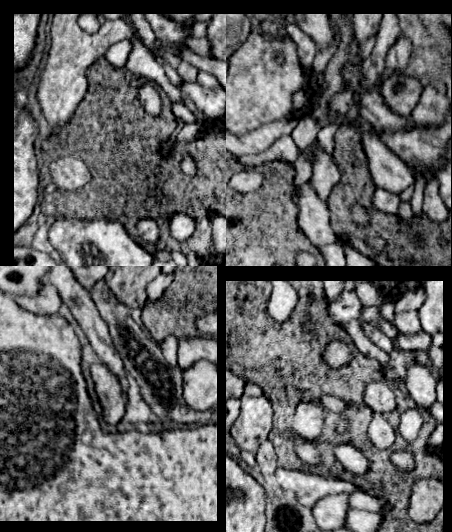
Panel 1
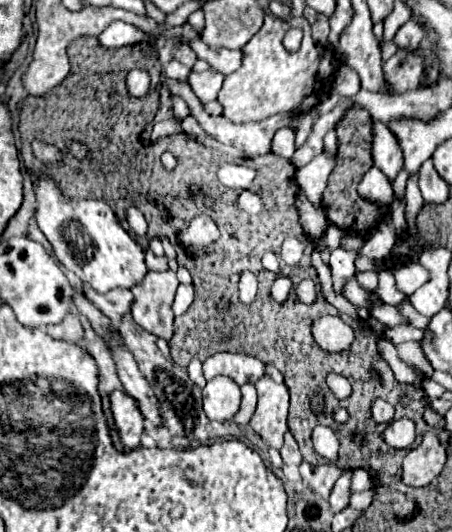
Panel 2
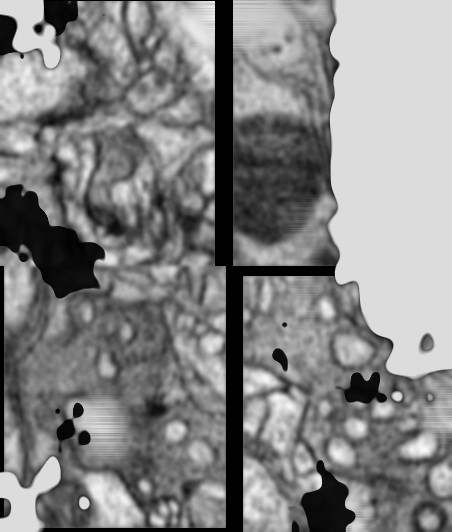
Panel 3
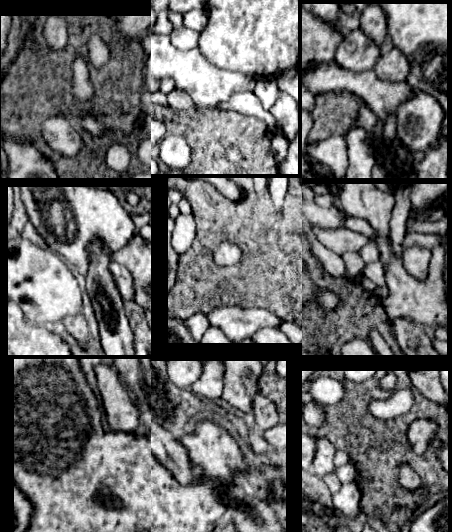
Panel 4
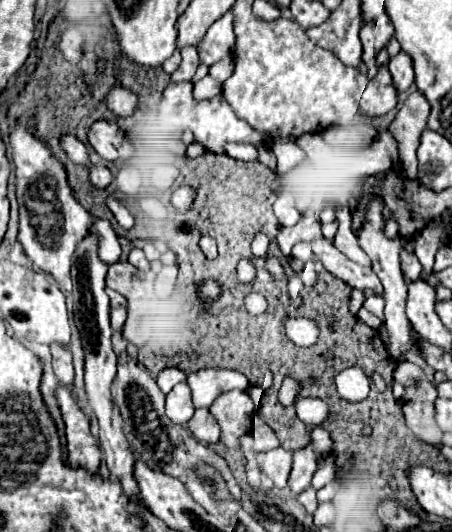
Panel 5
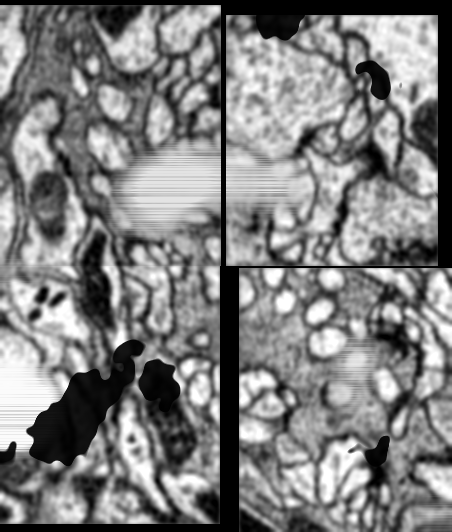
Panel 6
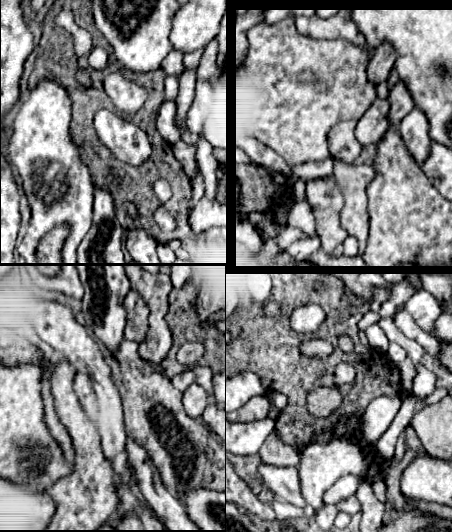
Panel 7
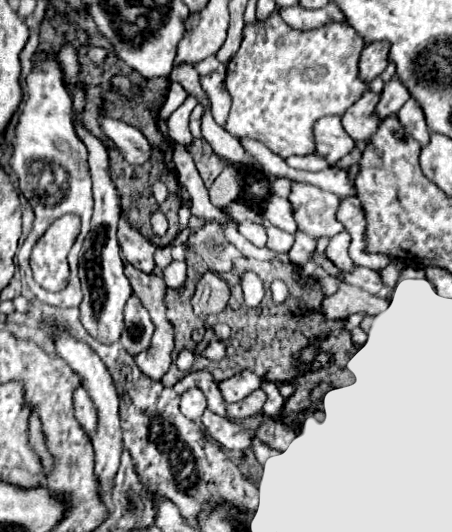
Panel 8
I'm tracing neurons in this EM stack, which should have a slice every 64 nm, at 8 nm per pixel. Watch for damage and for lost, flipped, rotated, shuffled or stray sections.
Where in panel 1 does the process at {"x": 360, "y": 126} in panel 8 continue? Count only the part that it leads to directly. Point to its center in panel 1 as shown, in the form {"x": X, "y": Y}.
{"x": 400, "y": 93}

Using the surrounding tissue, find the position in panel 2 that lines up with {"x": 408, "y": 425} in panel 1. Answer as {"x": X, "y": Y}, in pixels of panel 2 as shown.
{"x": 403, "y": 400}

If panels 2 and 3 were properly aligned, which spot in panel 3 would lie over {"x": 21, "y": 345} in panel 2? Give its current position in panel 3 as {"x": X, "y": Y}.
{"x": 249, "y": 82}

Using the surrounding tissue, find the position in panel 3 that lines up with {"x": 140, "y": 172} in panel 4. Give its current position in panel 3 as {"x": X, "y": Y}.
{"x": 159, "y": 454}

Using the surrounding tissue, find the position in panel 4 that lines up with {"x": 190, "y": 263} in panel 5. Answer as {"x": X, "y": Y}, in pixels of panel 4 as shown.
{"x": 206, "y": 208}

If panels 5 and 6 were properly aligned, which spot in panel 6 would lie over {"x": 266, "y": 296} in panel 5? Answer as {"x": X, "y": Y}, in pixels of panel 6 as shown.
{"x": 293, "y": 290}

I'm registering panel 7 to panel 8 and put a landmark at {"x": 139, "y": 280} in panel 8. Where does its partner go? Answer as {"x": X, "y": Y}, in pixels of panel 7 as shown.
{"x": 139, "y": 279}

